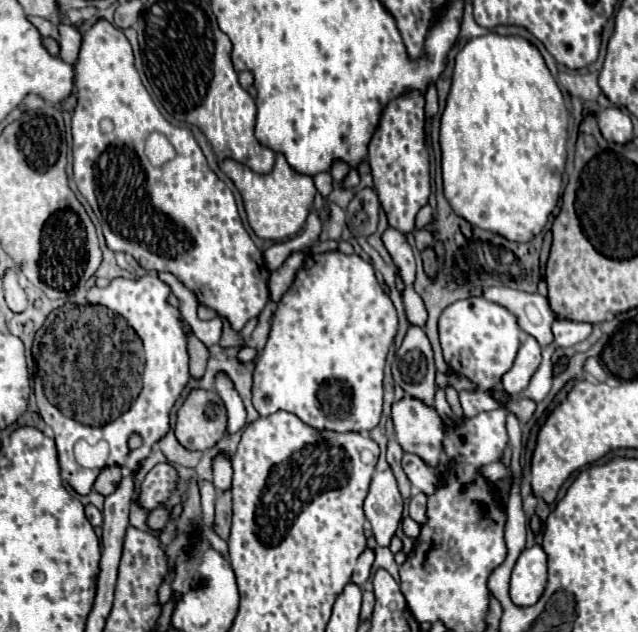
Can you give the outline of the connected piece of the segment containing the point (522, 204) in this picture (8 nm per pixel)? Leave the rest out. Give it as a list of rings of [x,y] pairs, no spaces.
[[[499,33],[469,39],[455,57],[451,91],[441,117],[443,185],[451,209],[471,225],[499,233],[509,241],[528,242],[539,235],[561,196],[567,123],[563,93],[531,41]]]

